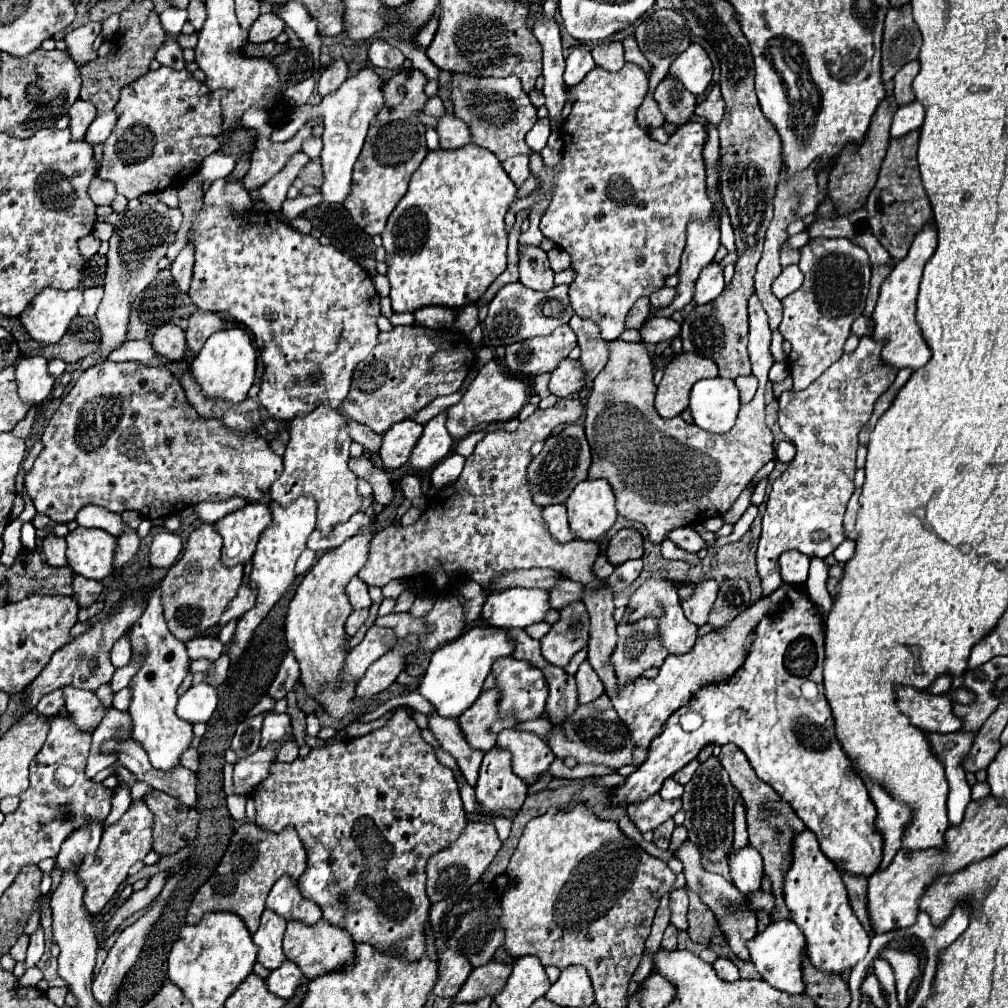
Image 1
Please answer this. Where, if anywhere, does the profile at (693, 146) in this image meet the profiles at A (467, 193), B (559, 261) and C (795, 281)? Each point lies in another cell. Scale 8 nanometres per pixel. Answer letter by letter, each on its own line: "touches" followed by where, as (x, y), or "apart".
A: touches (513, 200)
B: touches (567, 253)
C: apart

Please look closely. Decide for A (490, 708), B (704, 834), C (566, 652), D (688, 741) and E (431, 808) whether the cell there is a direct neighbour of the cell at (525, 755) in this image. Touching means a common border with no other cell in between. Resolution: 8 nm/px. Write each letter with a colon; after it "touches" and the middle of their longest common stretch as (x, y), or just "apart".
A: touches (500, 731)
B: apart
C: apart
D: apart
E: apart

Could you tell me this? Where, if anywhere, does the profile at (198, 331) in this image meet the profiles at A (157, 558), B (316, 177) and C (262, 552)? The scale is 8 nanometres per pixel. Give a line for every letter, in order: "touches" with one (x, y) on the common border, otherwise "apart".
A: apart
B: apart
C: apart

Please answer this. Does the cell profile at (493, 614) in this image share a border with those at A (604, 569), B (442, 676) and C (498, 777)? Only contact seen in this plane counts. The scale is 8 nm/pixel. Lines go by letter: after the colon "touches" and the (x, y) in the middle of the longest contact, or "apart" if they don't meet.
A: apart
B: touches (495, 627)
C: apart

